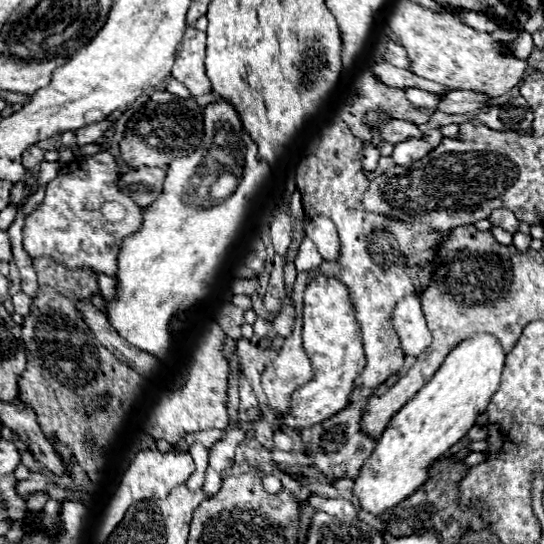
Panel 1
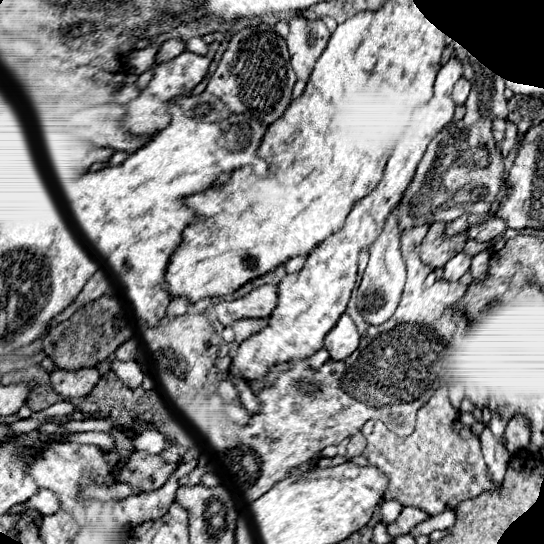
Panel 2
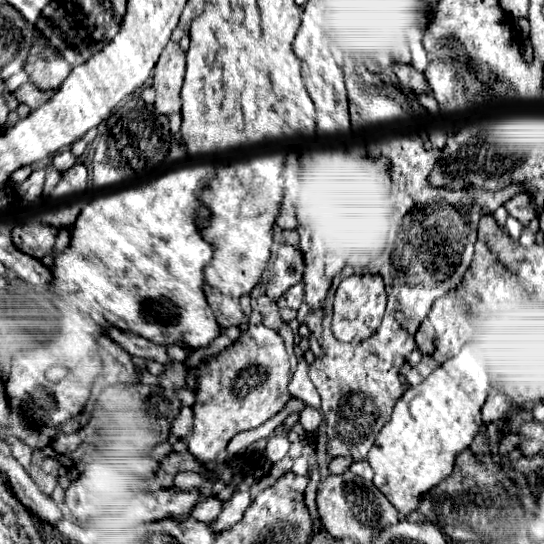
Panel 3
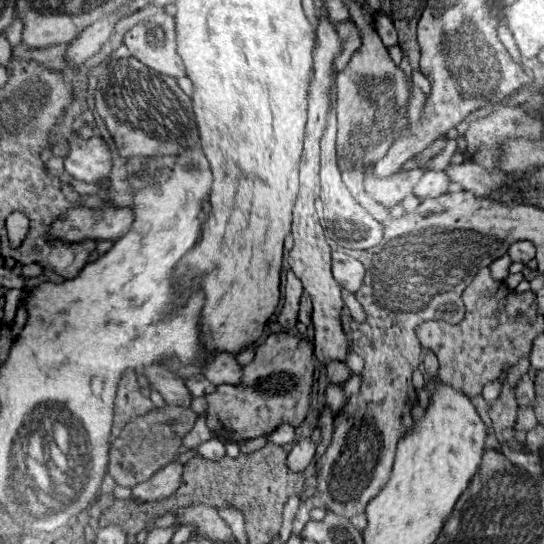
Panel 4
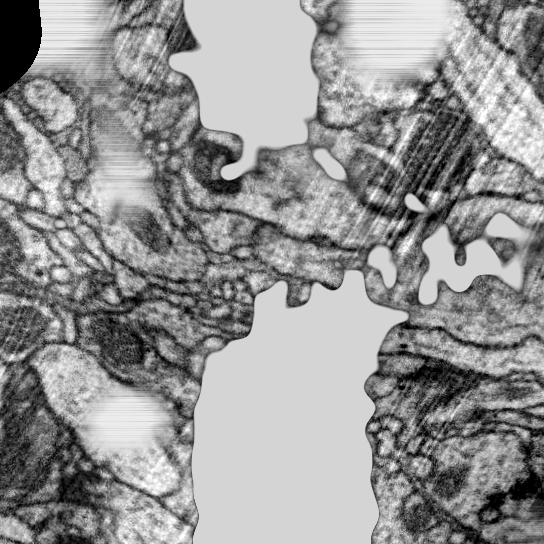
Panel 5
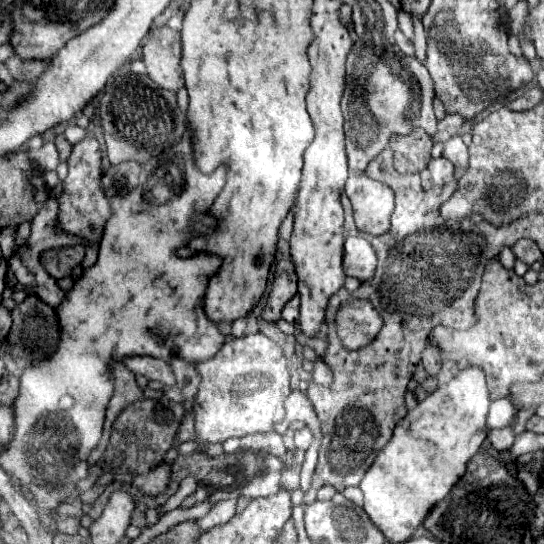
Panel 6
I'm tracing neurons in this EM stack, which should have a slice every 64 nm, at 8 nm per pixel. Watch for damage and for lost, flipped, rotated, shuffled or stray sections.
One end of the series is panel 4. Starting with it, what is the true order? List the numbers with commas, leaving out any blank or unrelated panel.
4, 2, 6, 3, 5, 1

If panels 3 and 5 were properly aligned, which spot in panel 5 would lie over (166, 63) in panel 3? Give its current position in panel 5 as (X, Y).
(511, 172)

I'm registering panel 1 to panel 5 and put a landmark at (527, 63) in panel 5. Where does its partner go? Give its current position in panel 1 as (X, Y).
(60, 58)

